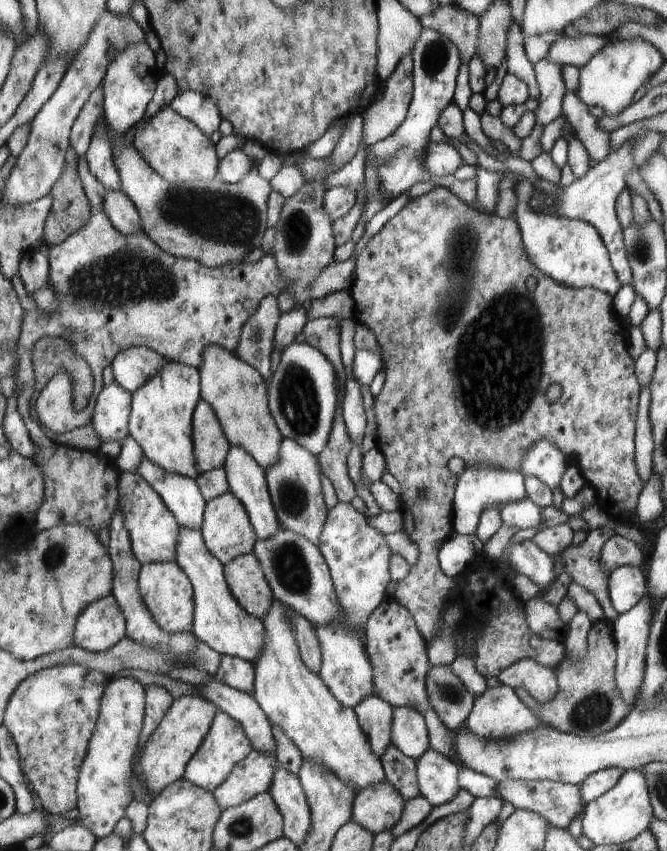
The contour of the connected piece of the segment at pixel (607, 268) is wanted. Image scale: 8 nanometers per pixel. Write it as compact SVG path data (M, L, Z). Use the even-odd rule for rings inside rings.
M520 181L514 190L518 192L514 220L519 225L523 248L530 263L556 284L574 289L593 287L614 297L621 284L611 266L606 246L596 230L580 220L568 221L530 210L528 200L534 194L530 181Z

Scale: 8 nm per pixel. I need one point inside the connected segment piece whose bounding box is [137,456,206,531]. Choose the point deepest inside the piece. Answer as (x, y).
(180, 494)

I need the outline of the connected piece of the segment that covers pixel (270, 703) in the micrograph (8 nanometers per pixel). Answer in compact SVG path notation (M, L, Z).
M274 600L261 621L265 627L265 646L258 661L254 662L254 700L271 727L282 730L294 742L302 758L319 759L336 777L352 785L356 792L381 783L386 779L383 765L372 753L355 711L340 704L319 674L304 665L285 608L284 604Z

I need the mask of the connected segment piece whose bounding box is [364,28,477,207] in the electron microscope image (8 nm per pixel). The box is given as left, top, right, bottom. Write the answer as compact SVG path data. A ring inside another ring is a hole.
M423 28L412 48L412 82L413 98L407 112L406 120L394 131L392 136L378 141L366 148L366 162L374 162L380 187L384 194L390 194L389 202L399 194L408 191L418 182L435 182L439 187L450 189L454 195L468 207L475 207L477 198L476 178L460 181L452 174L436 178L428 174L422 166L424 152L430 140L431 128L438 124L442 110L453 102L457 76L461 65L458 48L438 31Z

